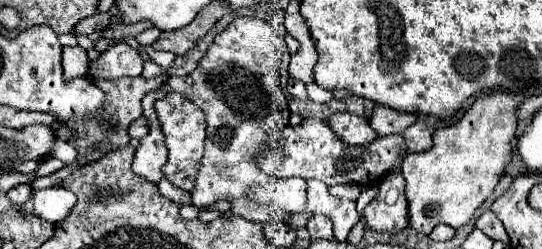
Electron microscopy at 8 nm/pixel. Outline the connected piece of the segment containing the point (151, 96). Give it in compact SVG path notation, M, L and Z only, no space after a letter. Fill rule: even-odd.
M236 17L226 31L216 35L214 43L210 45L204 59L198 63L198 67L186 75L186 77L170 77L160 91L152 91L144 97L144 117L150 121L150 133L140 141L140 147L136 149L136 157L132 163L132 169L136 175L146 177L152 183L158 183L162 179L162 165L168 158L168 150L165 146L162 127L157 119L154 102L162 99L170 91L178 91L192 103L196 103L204 115L206 115L206 151L202 157L202 167L196 177L196 185L190 191L192 205L206 207L214 201L228 199L232 201L232 211L240 217L246 217L250 221L266 223L276 219L276 215L282 213L286 217L288 213L270 209L258 203L252 203L246 193L254 185L266 185L268 175L257 165L257 158L262 156L266 147L276 141L276 135L288 125L288 101L284 97L284 91L280 87L280 47L278 37L272 31L272 27L256 17ZM256 39L266 39L266 47L270 41L272 59L260 59L262 55L256 55L254 43Z

